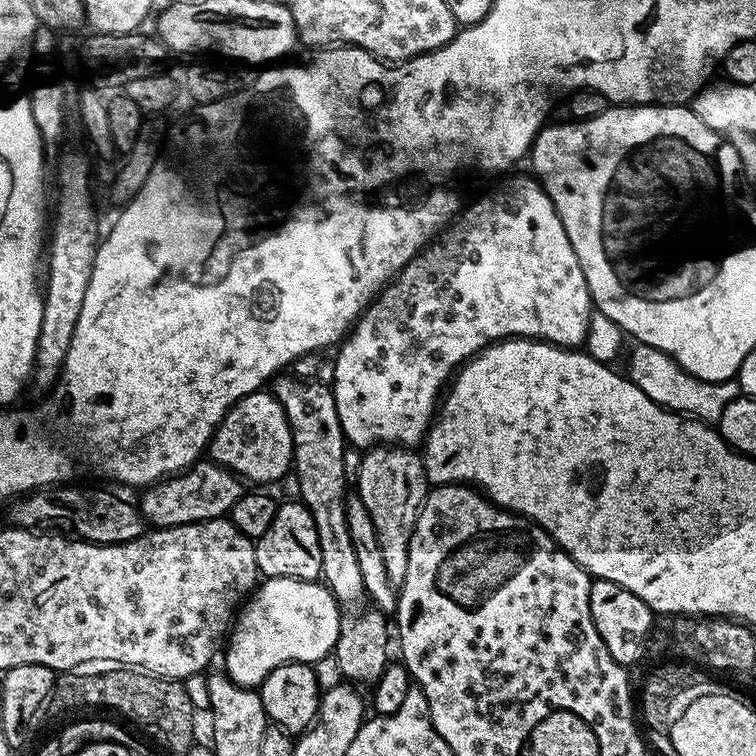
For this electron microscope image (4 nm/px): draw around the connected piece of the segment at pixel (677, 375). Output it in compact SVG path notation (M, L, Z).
M642 343L635 345L636 349L628 356L626 375L629 380L646 394L658 406L678 412L682 416L701 421L709 426L715 425L722 418L722 410L730 406L730 402L742 395L739 379L723 380L722 382L706 382L678 366L674 358L667 356L662 350Z

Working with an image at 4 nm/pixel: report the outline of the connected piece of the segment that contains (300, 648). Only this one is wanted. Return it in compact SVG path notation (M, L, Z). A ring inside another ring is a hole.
M267 577L245 601L236 616L236 627L228 638L224 672L236 685L256 688L280 665L286 663L315 664L336 647L342 612L332 592L320 582Z

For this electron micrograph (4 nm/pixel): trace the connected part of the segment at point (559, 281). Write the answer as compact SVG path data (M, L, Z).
M509 175L507 178L504 178L509 178L509 180L501 179L499 182L496 182L501 182L501 184L496 184L492 189L489 190L489 192L482 193L481 196L473 202L473 204L465 203L462 211L459 213L459 215L457 215L456 219L453 220L443 232L439 233L439 235L433 239L432 243L426 245L425 248L422 249L421 252L415 256L415 258L412 259L412 261L410 261L409 264L407 264L406 267L404 267L403 270L399 272L399 274L397 274L397 276L394 277L394 279L391 280L387 286L384 287L384 289L380 291L380 295L377 296L367 308L364 309L364 313L360 316L360 319L352 325L348 335L344 337L342 343L335 349L335 352L337 351L336 365L334 365L332 368L332 380L330 379L330 387L332 389L332 393L334 394L334 398L336 399L338 422L344 431L345 441L347 441L351 447L353 444L354 447L360 448L359 450L369 450L377 446L419 445L421 441L425 439L428 429L432 427L432 421L438 411L438 401L441 399L442 393L445 391L446 385L449 383L449 381L451 381L454 373L461 366L467 364L473 356L479 354L483 348L488 347L490 344L496 343L497 340L507 340L509 338L531 338L534 340L546 340L550 344L556 344L559 346L559 348L570 348L573 350L579 349L581 345L583 345L584 339L586 338L586 330L590 326L590 318L592 317L592 313L594 311L594 305L590 290L586 286L586 274L582 274L582 266L578 262L578 254L574 254L574 246L570 246L570 238L566 238L566 230L562 226L562 218L558 218L558 210L554 210L554 202L550 202L550 198L546 194L543 183L533 178L531 175L528 175L529 177L511 176L512 175Z

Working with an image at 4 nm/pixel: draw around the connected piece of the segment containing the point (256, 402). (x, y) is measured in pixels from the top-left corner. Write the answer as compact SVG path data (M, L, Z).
M261 390L252 392L249 396L243 396L234 407L222 418L222 422L216 427L216 433L212 436L210 445L211 459L216 463L229 468L237 476L245 481L251 482L256 486L268 486L271 480L280 480L284 475L289 475L293 467L292 462L292 431L288 425L286 414L282 406L276 401L276 397L271 391Z

